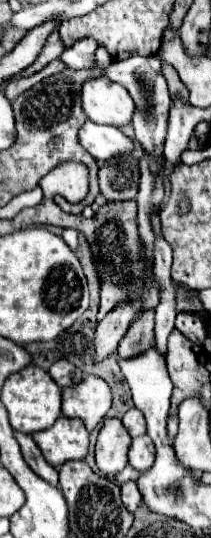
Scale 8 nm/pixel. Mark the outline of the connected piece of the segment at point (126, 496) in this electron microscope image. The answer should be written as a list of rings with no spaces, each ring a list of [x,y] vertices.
[[[132,481],[124,483],[124,485],[120,485],[120,489],[122,489],[122,503],[124,503],[124,507],[130,513],[134,513],[136,507],[140,505],[140,491],[138,491],[136,483],[132,483]]]

